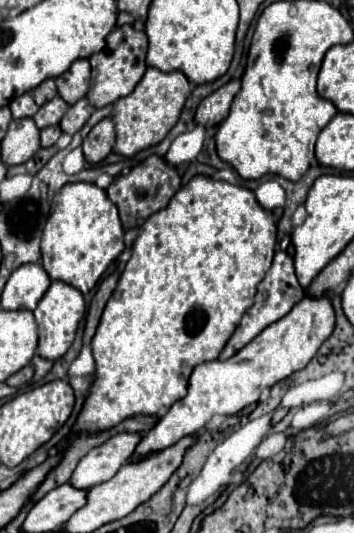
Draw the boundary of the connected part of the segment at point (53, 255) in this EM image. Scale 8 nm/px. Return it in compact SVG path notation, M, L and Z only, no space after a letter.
M69 183L59 189L53 199L49 219L45 223L41 237L41 265L53 281L63 281L77 287L81 293L89 293L109 265L123 253L123 227L117 215L117 207L107 199L107 193L95 183Z

